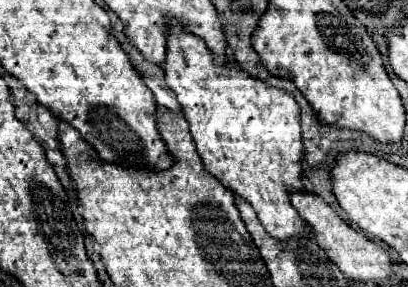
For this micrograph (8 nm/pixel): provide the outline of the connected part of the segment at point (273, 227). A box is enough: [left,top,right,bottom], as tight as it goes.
[165,23,311,241]

